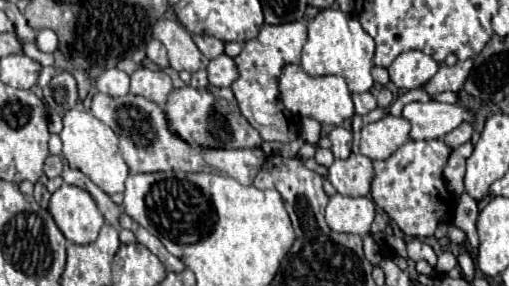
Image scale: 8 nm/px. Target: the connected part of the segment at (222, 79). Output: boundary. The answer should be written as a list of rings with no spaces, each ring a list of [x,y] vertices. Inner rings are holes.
[[[219,55],[219,57],[209,61],[207,75],[209,75],[209,85],[213,85],[213,87],[229,87],[237,79],[237,67],[235,67],[231,57]]]

